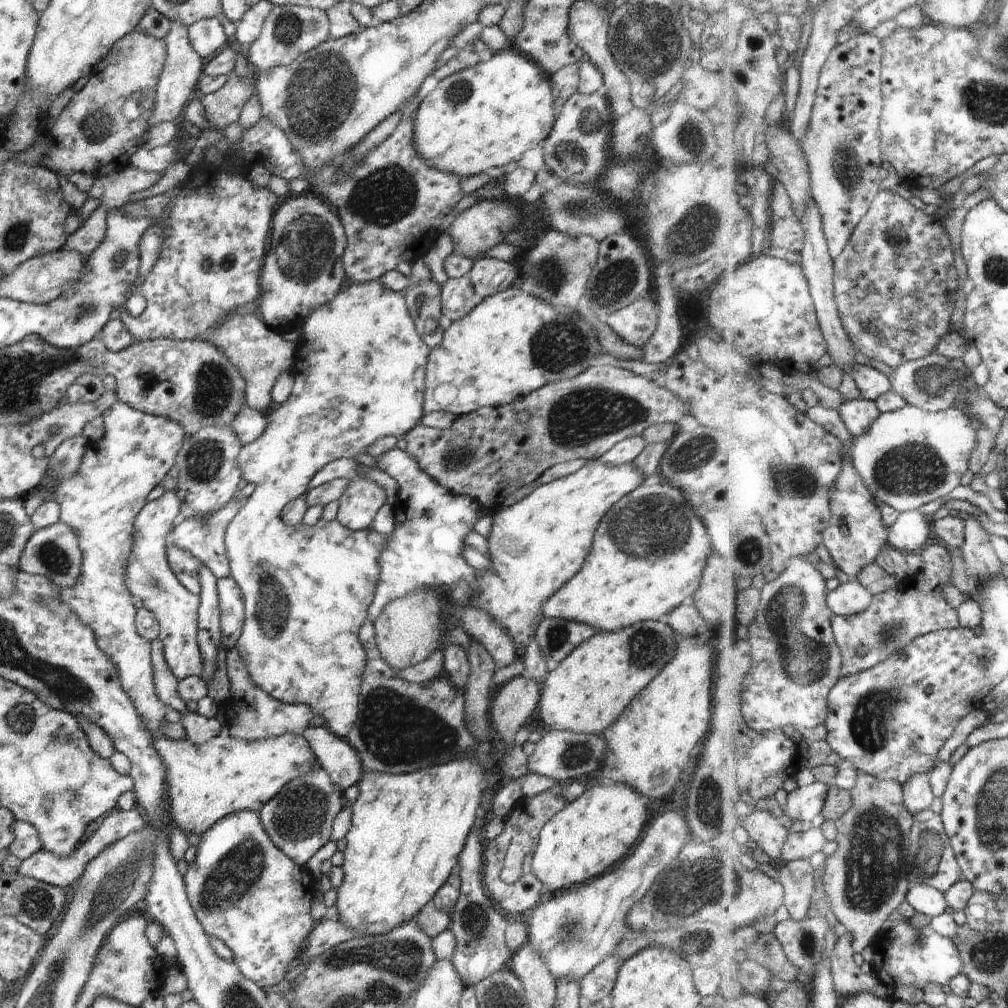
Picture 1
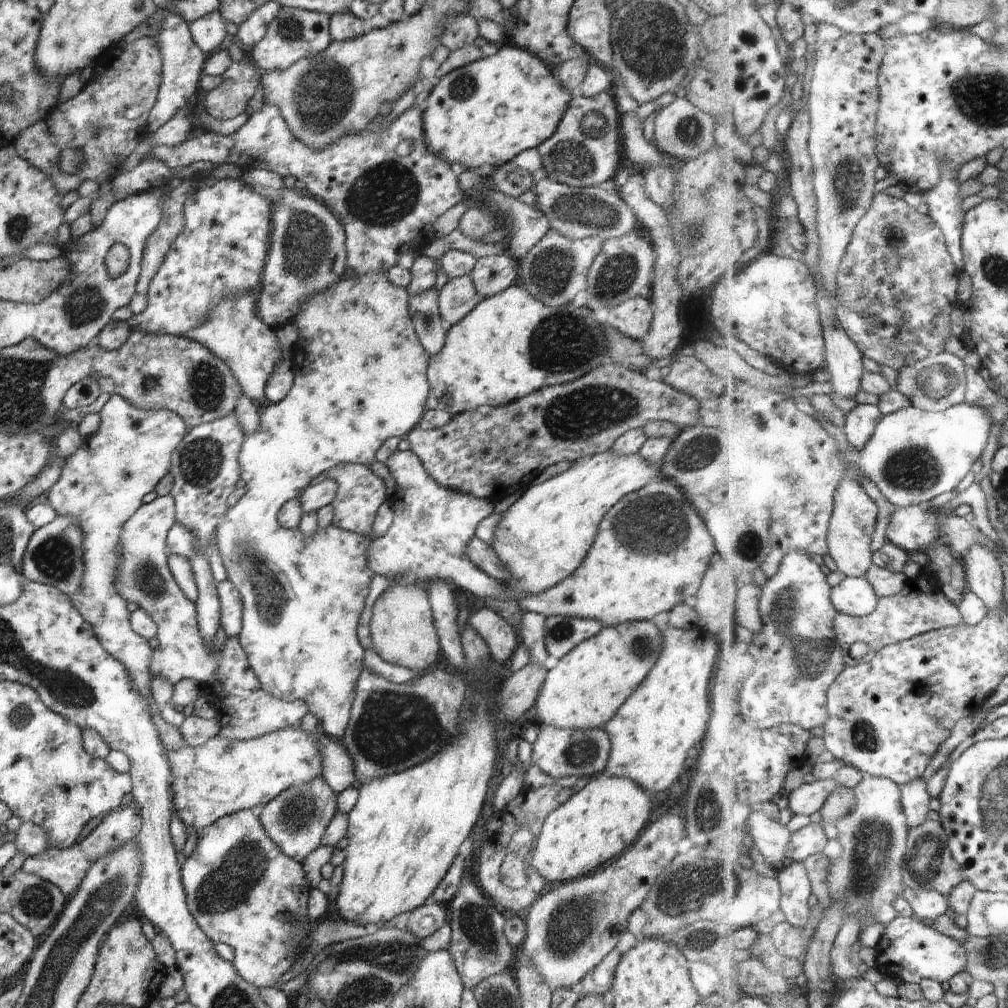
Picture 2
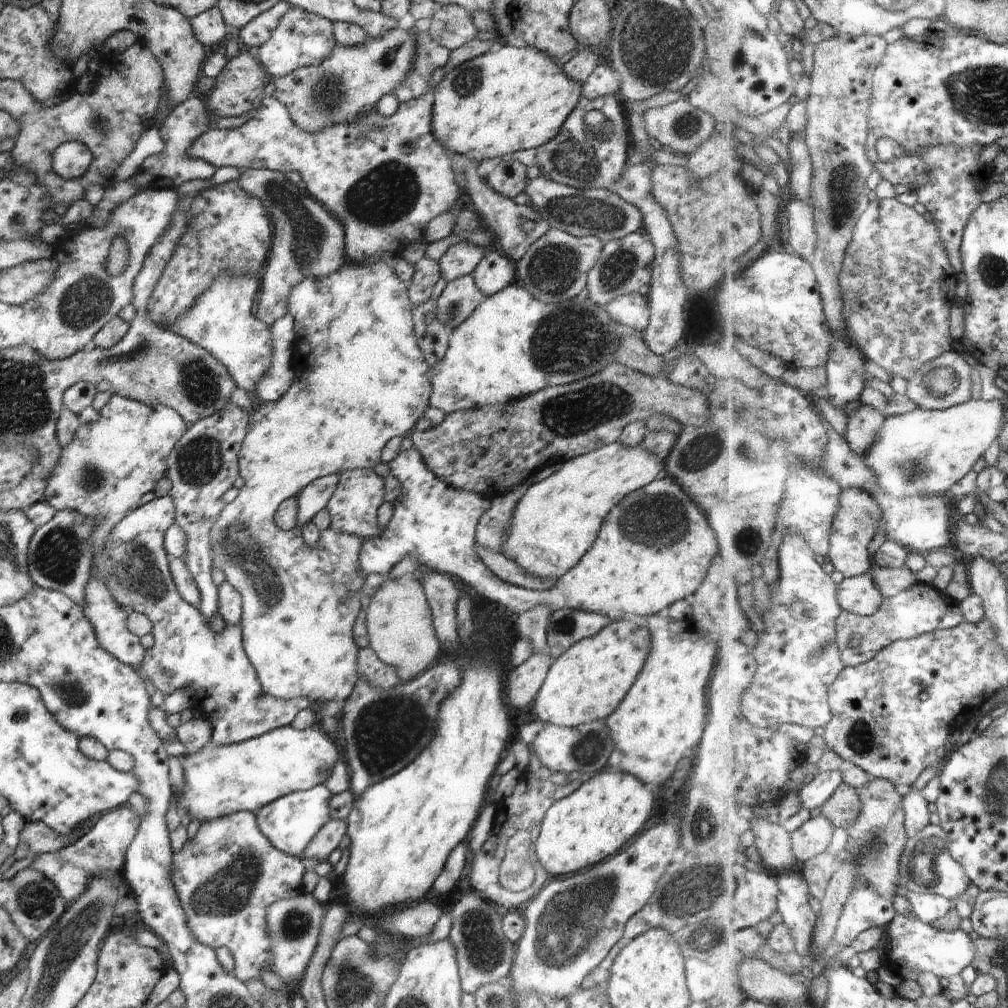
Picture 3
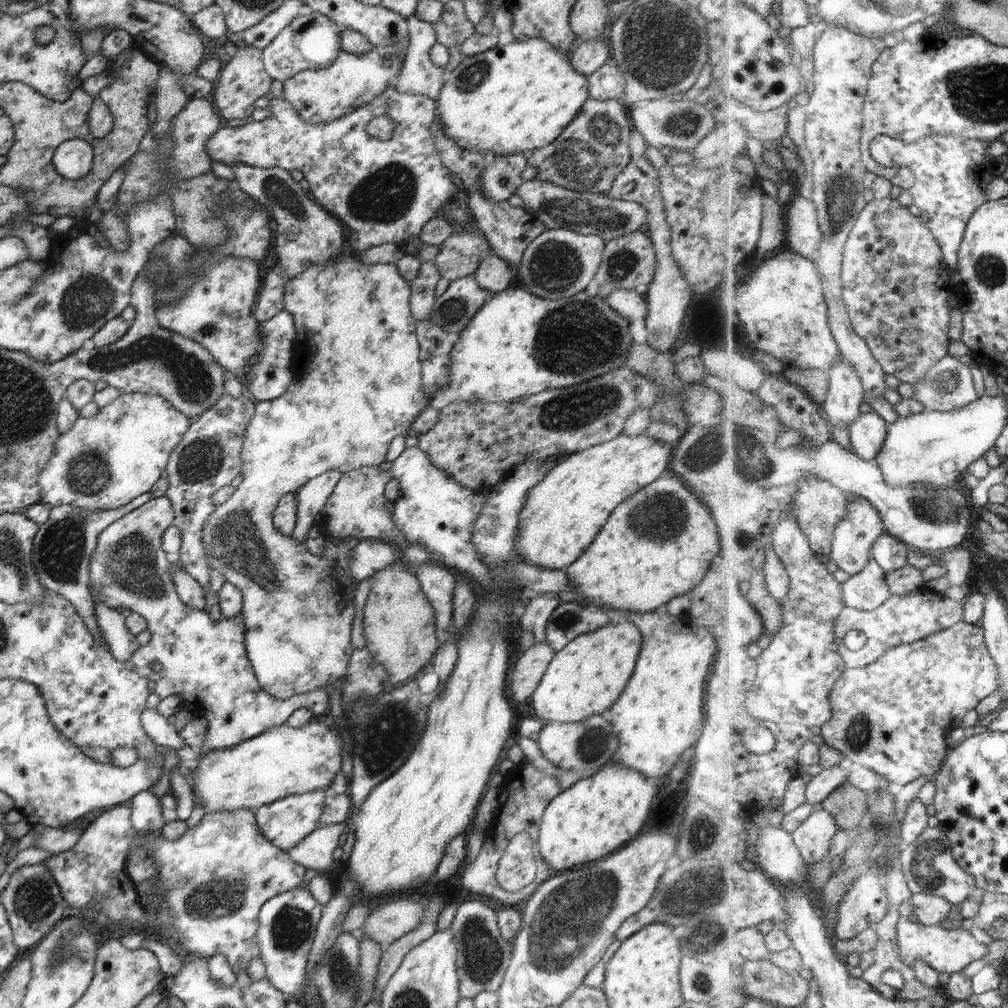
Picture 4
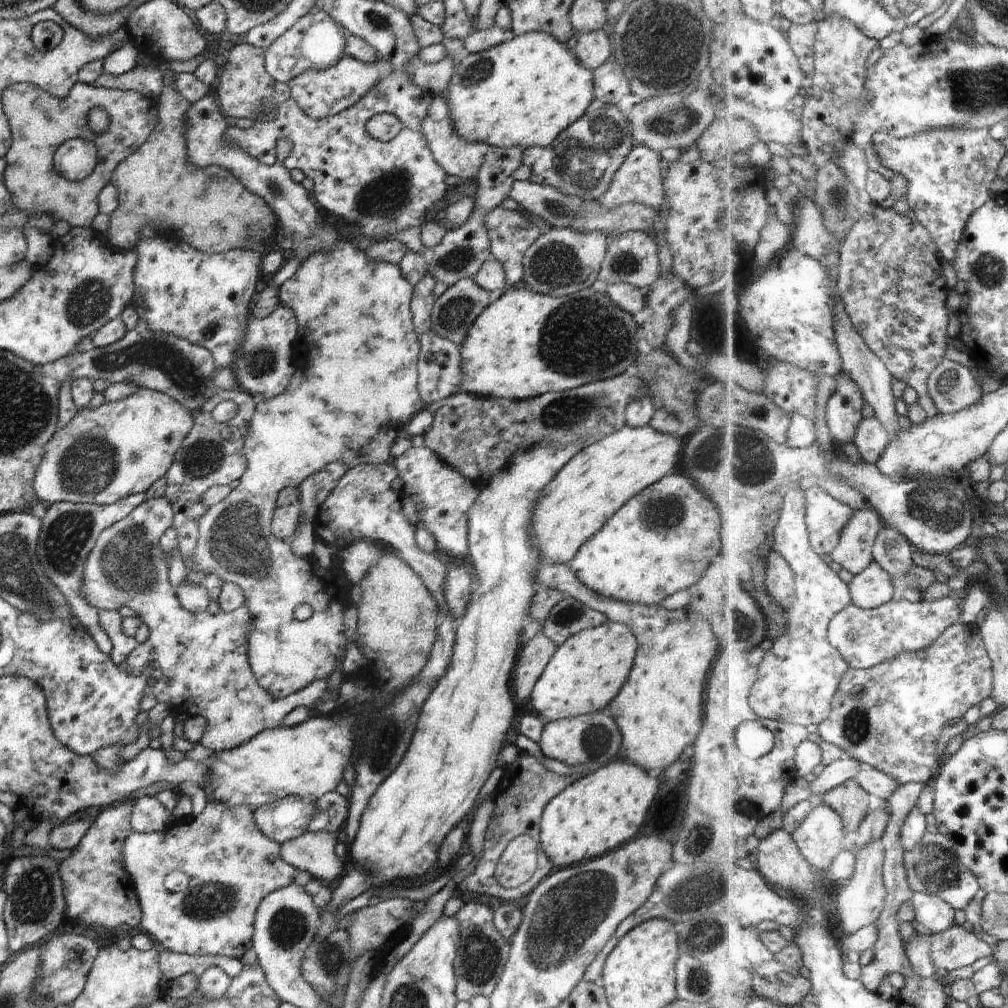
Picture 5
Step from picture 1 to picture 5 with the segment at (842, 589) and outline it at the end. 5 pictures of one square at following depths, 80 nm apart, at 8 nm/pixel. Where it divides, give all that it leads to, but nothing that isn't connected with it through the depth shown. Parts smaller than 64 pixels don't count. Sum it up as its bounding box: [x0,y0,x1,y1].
[849,561,897,609]

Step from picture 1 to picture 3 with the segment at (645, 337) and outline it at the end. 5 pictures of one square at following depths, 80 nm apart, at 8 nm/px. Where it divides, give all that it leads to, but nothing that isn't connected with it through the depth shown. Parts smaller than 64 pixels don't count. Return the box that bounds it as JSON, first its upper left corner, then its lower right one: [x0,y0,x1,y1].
[604,293,649,331]

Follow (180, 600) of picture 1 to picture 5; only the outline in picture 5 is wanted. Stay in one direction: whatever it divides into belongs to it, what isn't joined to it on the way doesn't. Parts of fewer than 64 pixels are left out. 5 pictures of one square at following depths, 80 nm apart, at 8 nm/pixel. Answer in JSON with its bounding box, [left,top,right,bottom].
[81,496,327,752]

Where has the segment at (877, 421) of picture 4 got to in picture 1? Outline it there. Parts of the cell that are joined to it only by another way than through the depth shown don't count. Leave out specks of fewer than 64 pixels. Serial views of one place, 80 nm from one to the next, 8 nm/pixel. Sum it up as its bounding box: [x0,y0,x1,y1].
[840,397,883,438]

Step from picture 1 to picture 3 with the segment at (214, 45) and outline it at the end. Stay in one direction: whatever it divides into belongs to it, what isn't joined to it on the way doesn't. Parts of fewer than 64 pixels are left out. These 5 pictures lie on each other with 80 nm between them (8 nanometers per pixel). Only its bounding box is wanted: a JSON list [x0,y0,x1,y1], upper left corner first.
[189,7,226,46]

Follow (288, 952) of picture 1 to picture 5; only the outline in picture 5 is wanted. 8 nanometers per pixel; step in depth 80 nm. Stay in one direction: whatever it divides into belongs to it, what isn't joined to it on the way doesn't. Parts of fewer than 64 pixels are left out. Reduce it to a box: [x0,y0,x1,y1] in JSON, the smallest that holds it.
[123,801,300,959]

